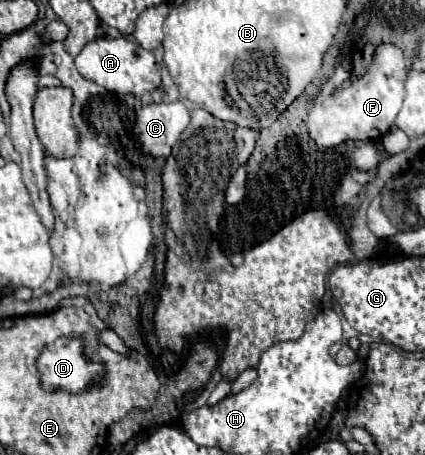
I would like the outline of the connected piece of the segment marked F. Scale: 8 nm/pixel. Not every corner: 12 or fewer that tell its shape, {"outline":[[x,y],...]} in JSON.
{"outline":[[379,45],[363,77],[309,111],[321,149],[375,141],[405,99],[407,63]]}

